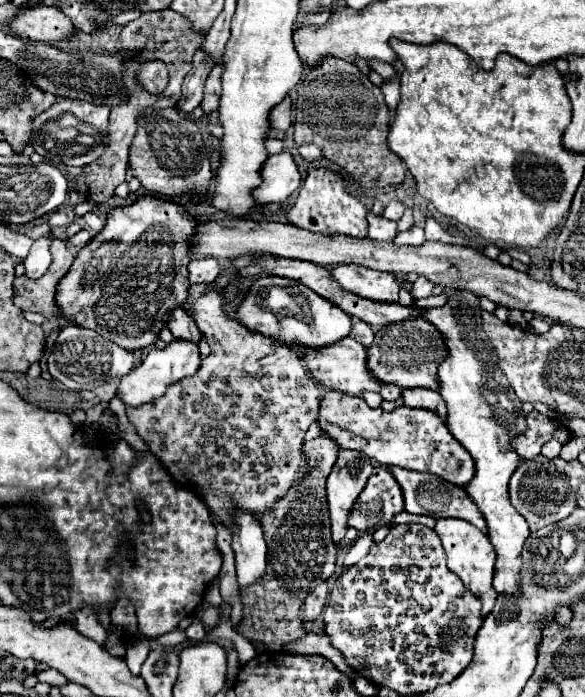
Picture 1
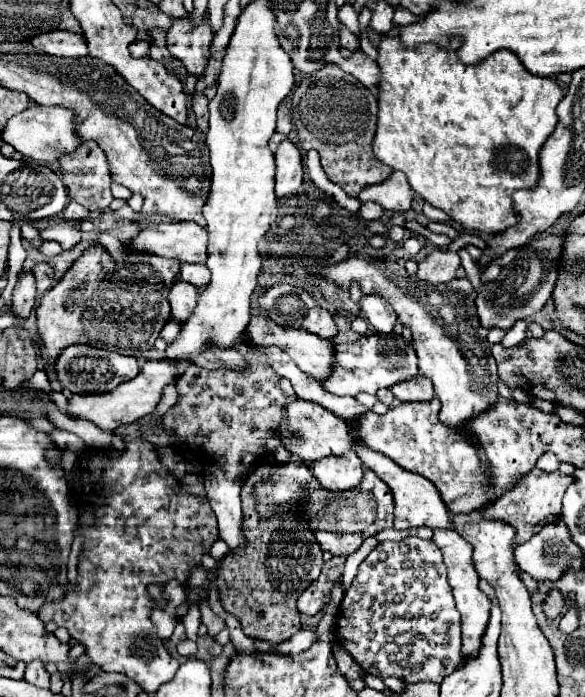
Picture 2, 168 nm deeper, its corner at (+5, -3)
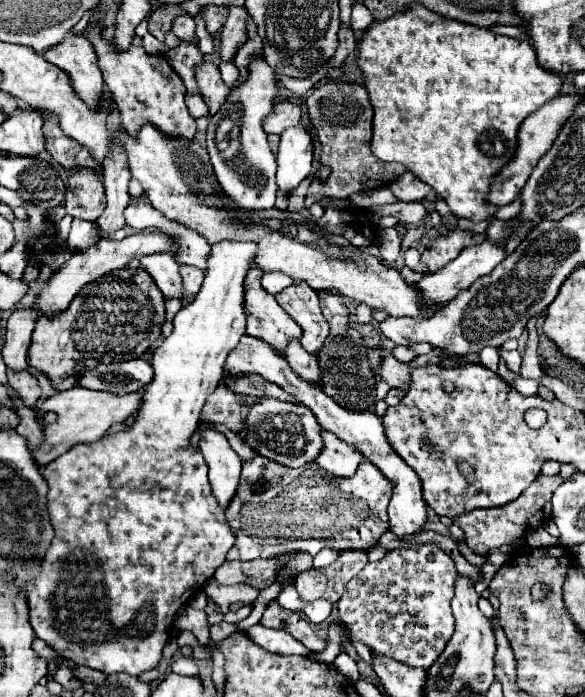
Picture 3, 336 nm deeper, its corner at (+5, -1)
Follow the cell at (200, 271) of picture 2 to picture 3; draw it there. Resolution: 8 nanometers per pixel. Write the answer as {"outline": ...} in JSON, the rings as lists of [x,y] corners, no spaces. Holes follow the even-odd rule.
{"outline":[[[180,265],[180,275],[184,279],[184,297],[192,299],[200,291],[200,285],[204,281],[204,271],[198,267]]]}

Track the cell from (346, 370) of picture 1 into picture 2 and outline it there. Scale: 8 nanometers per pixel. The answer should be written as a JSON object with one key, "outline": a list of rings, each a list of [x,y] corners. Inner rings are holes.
{"outline":[[[258,309],[252,313],[252,319],[250,319],[250,325],[246,329],[250,341],[254,341],[256,345],[262,345],[262,347],[268,347],[268,345],[276,345],[280,347],[282,351],[286,351],[290,355],[290,359],[300,367],[300,371],[316,377],[318,381],[322,381],[326,375],[330,375],[332,371],[332,363],[334,363],[334,347],[332,347],[332,341],[324,341],[324,339],[318,339],[318,335],[312,335],[308,333],[306,329],[296,329],[296,327],[284,327],[284,325],[278,325],[276,321],[268,319],[266,315],[262,315]]]}

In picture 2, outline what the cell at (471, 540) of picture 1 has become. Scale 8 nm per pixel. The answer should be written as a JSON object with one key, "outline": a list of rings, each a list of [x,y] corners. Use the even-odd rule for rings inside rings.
{"outline":[[[442,529],[442,531],[434,531],[434,543],[444,553],[444,563],[448,567],[448,583],[450,583],[452,593],[454,593],[456,609],[460,611],[462,657],[466,661],[468,657],[476,657],[480,647],[482,647],[482,637],[484,637],[484,631],[486,631],[488,619],[490,619],[490,599],[478,589],[480,577],[478,577],[474,563],[470,559],[472,551],[470,551],[470,545],[466,543],[466,539],[462,539],[454,529]]]}

